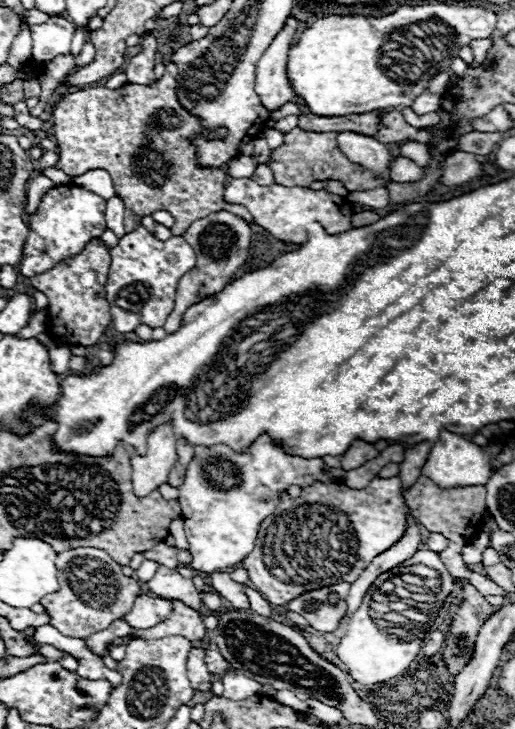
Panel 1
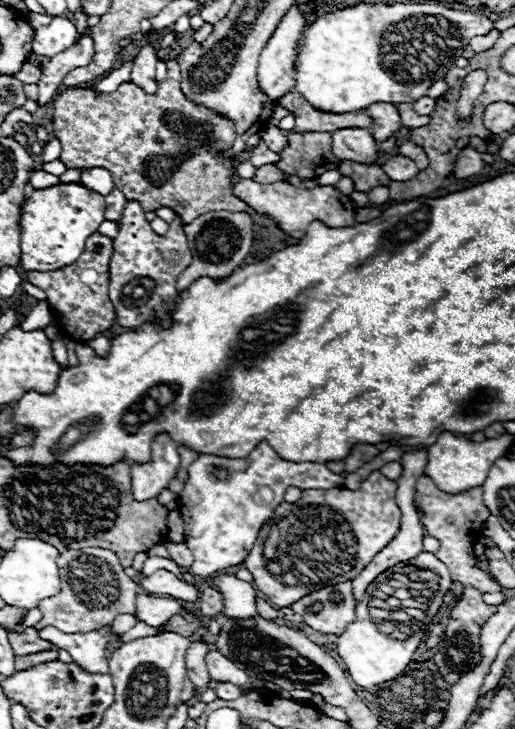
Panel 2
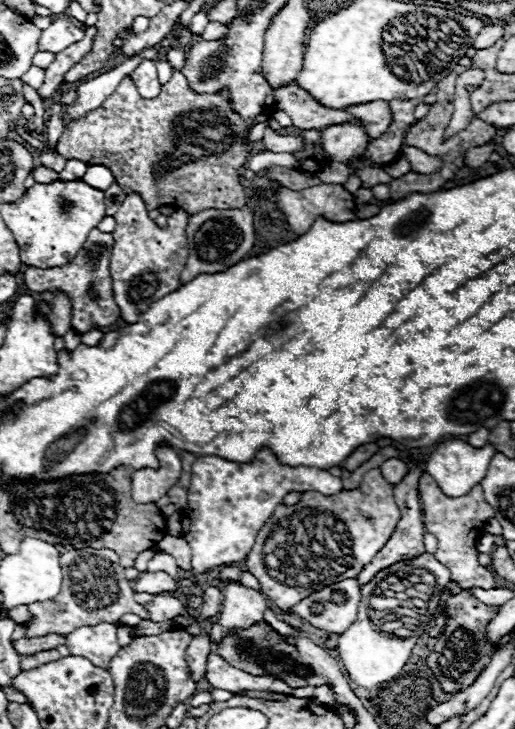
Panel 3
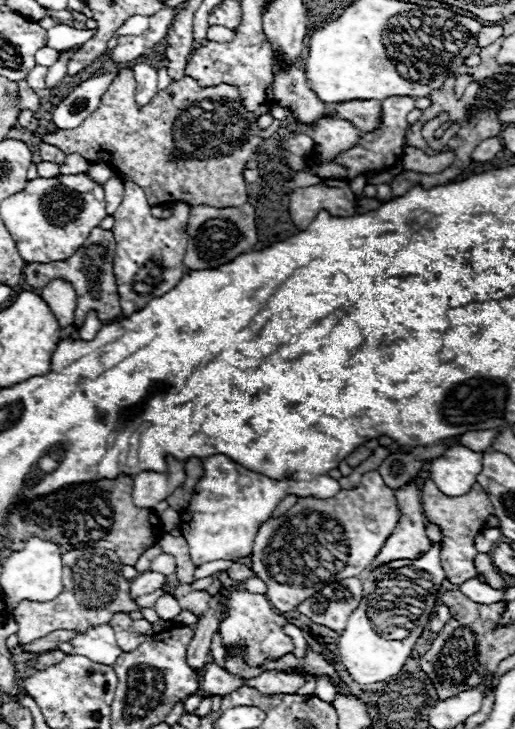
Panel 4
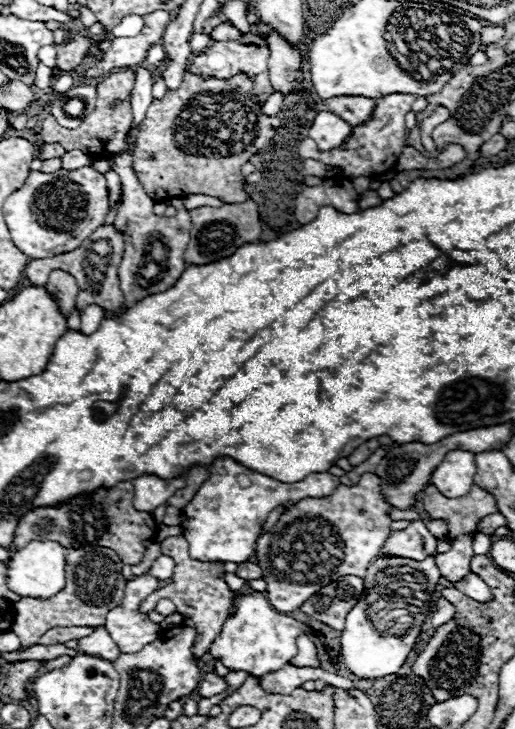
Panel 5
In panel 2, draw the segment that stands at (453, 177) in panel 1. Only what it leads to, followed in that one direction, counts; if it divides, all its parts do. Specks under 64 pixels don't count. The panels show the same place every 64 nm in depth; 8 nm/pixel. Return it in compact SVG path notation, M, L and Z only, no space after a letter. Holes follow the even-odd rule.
M464 148L458 158L456 158L456 168L454 168L454 174L458 178L468 178L472 174L478 174L484 166L484 160L482 160L482 154L474 148Z

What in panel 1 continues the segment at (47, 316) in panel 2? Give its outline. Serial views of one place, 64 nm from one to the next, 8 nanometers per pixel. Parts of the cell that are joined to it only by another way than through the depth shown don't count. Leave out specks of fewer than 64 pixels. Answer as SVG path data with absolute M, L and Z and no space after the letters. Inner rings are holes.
M47 309L33 311L30 322L18 332L18 336L24 336L24 338L36 337L38 334L46 332L47 327Z

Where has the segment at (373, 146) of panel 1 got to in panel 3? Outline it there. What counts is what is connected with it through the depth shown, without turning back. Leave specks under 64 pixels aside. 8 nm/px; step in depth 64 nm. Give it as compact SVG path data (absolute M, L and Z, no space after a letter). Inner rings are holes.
M332 124L318 132L324 154L336 162L346 162L348 158L362 156L368 144L368 134L356 124Z

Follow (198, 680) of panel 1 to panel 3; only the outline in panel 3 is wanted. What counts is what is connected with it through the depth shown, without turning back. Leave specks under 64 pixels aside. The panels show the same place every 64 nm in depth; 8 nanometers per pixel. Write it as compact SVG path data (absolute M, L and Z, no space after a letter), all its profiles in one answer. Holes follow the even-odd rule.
M198 634L192 638L188 650L186 650L186 664L192 672L192 678L198 682L206 674L206 660L212 652L212 642L208 634Z

